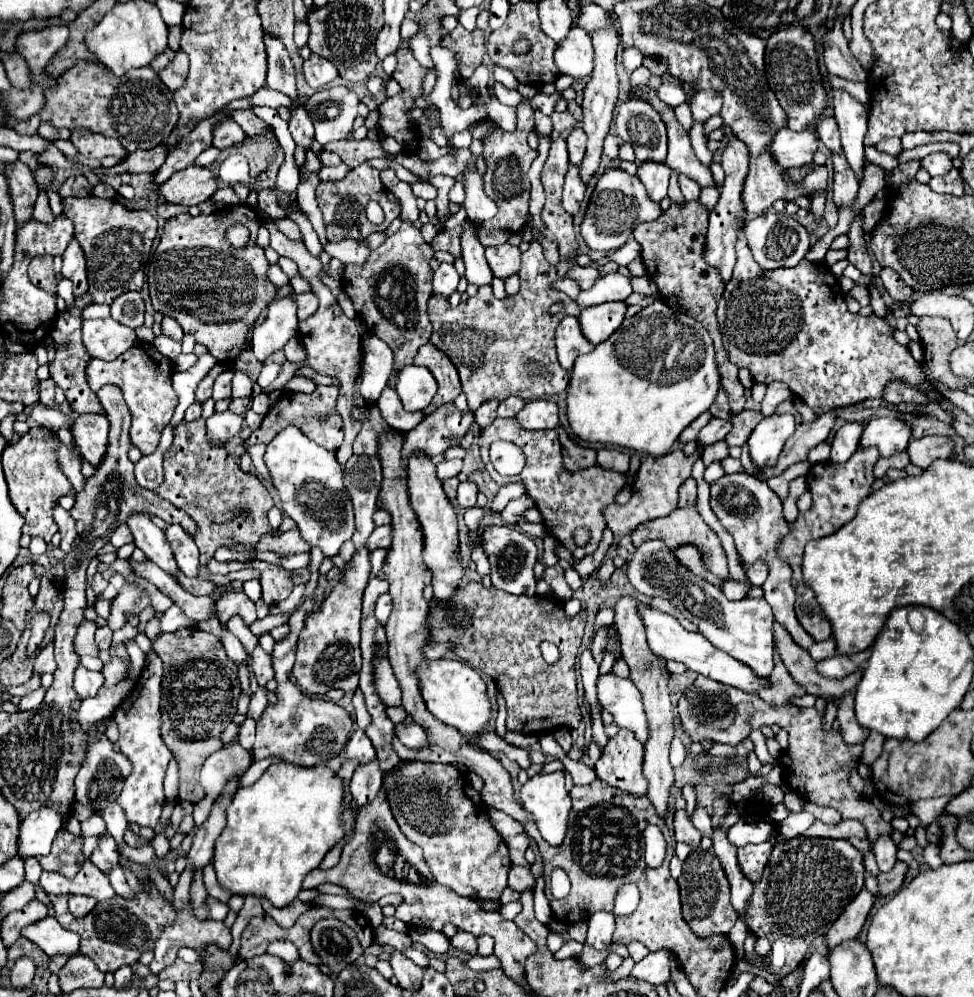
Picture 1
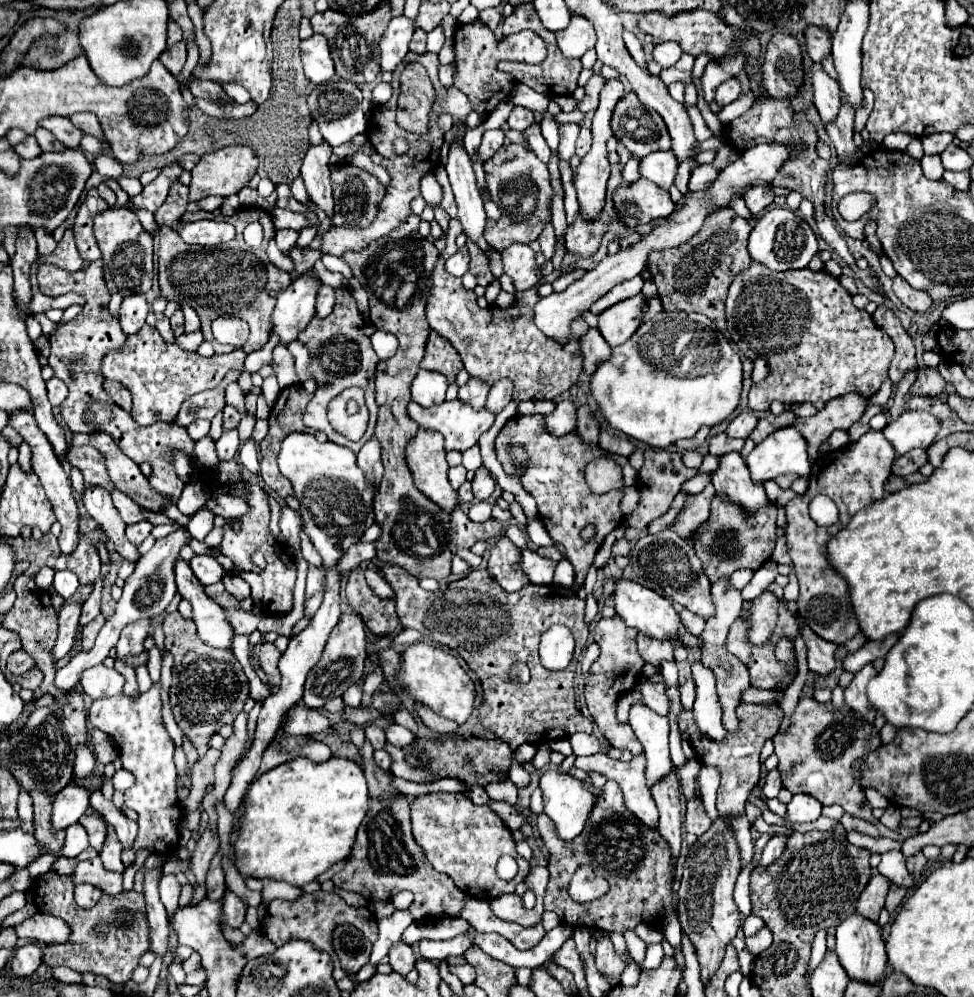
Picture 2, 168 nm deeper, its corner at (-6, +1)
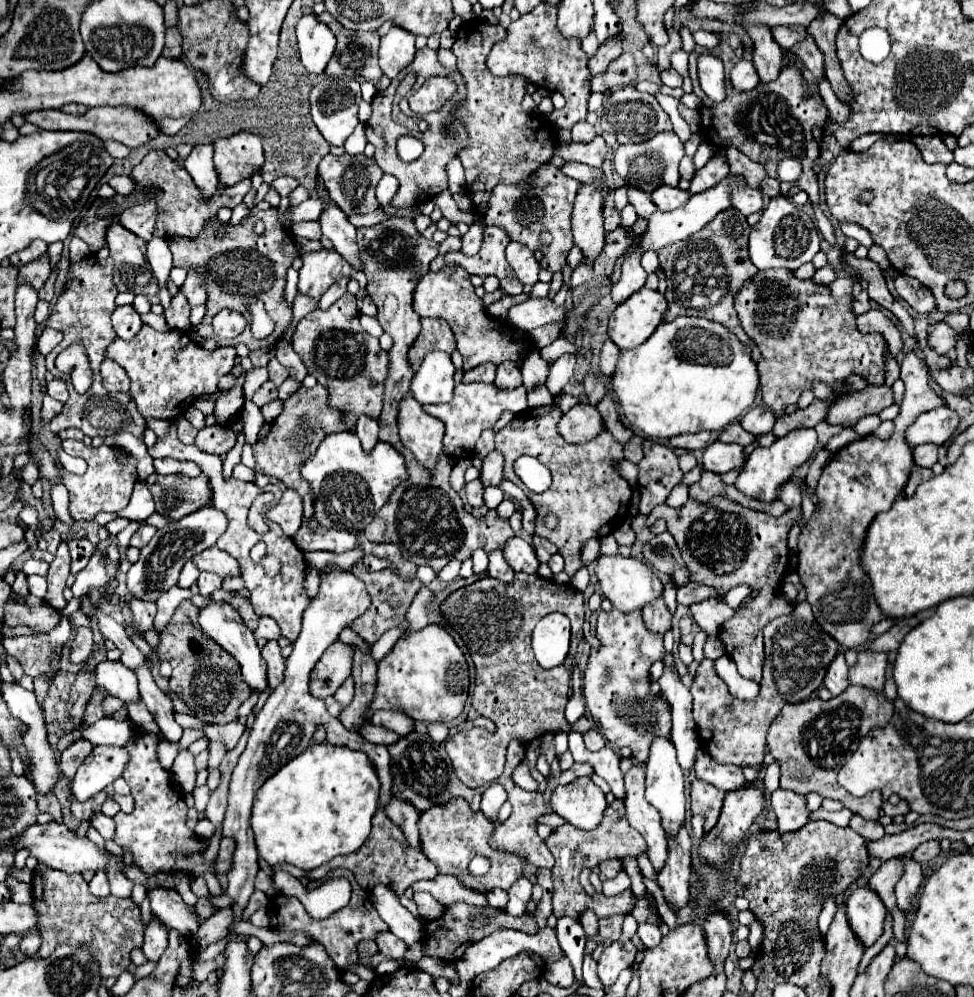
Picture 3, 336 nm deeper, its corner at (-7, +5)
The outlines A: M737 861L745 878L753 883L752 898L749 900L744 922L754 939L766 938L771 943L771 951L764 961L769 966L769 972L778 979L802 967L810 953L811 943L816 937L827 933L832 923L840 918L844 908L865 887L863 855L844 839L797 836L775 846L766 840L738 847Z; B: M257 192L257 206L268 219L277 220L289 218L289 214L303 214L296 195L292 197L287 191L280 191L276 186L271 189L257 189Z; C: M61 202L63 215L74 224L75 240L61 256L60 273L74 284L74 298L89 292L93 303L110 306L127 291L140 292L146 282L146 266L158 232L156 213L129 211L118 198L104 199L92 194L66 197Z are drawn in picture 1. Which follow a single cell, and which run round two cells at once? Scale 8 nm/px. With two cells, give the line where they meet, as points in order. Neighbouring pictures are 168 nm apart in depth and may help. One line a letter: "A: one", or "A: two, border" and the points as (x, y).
A: two, border (773, 846), (760, 877), (753, 884)
B: two, border (271, 189), (277, 203), (285, 217)
C: two, border (75, 239), (79, 244), (86, 263), (88, 291)

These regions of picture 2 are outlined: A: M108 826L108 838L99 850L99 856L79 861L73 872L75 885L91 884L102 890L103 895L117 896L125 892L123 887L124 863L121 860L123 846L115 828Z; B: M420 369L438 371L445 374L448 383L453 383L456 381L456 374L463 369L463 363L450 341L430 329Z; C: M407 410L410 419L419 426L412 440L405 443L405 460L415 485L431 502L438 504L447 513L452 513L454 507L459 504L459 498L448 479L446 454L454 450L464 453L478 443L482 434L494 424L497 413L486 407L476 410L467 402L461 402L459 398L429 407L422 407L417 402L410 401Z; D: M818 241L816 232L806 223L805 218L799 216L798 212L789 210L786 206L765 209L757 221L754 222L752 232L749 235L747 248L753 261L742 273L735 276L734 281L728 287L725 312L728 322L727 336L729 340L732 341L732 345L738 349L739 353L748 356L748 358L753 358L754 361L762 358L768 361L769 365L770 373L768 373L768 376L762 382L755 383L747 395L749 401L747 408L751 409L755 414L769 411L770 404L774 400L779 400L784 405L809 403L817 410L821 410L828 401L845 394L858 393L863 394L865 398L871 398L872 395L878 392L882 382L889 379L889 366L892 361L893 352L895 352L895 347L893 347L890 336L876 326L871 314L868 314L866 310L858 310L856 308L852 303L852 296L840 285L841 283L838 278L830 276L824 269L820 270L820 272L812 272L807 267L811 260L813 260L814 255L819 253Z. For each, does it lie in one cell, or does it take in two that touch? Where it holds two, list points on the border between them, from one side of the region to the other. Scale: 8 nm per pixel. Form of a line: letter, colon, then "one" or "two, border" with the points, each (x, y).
A: two, border (99, 856), (102, 863), (108, 869), (122, 873)
B: one
C: two, border (419, 427), (437, 430), (444, 440), (446, 453)
D: two, border (753, 261), (762, 263), (772, 270), (802, 269), (806, 267)

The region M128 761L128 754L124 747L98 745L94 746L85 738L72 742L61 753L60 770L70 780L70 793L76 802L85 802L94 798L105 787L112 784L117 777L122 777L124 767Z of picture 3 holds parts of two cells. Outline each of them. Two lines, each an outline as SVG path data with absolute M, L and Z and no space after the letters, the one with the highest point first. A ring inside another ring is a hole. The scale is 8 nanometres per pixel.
M81 738L72 742L69 747L63 750L60 759L60 770L63 772L63 775L71 780L72 777L75 776L76 770L79 769L83 760L91 754L93 747L94 744L91 744L89 740Z
M98 745L83 760L70 780L70 793L76 802L94 798L117 777L122 777L128 754L124 747Z

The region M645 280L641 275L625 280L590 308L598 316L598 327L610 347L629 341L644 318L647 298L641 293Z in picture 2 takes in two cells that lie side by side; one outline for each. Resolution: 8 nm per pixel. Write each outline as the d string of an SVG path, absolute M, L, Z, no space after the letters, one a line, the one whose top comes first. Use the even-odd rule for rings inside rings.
M637 275L631 280L625 280L617 284L614 289L610 290L605 296L602 296L601 300L597 300L590 308L590 311L594 315L602 314L604 310L611 308L614 304L618 304L622 300L641 293L644 282L645 280L642 279L642 276Z
M642 293L635 294L604 310L602 314L597 314L597 330L610 347L620 346L623 342L629 341L637 332L639 326L643 324L646 300Z

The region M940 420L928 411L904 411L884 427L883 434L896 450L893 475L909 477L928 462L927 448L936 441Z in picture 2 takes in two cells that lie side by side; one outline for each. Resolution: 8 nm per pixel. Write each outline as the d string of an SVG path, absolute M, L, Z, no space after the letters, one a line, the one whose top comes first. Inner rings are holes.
M904 411L899 418L884 427L883 434L894 446L897 455L914 448L927 449L940 432L940 420L928 411Z
M914 448L904 455L897 455L891 470L893 475L909 477L913 472L919 472L920 468L928 462L927 449Z

